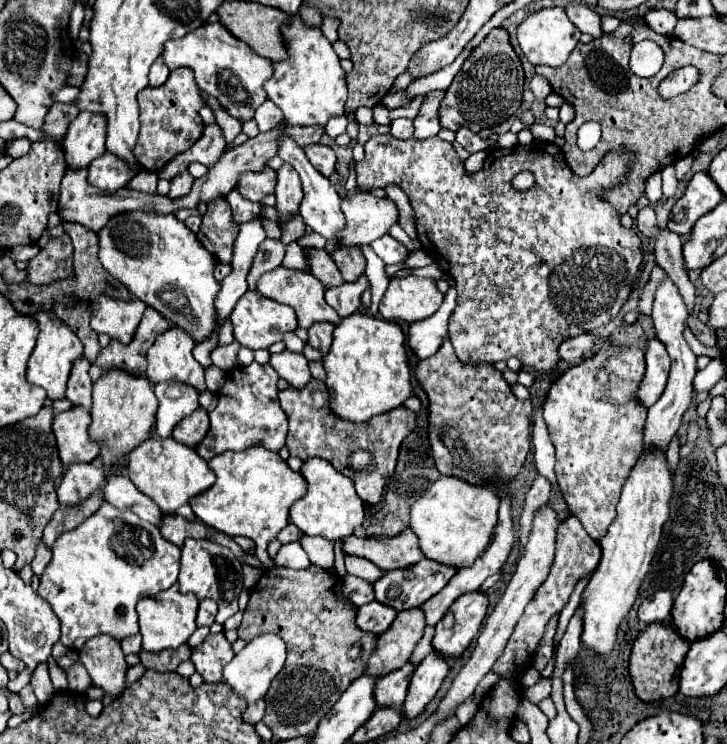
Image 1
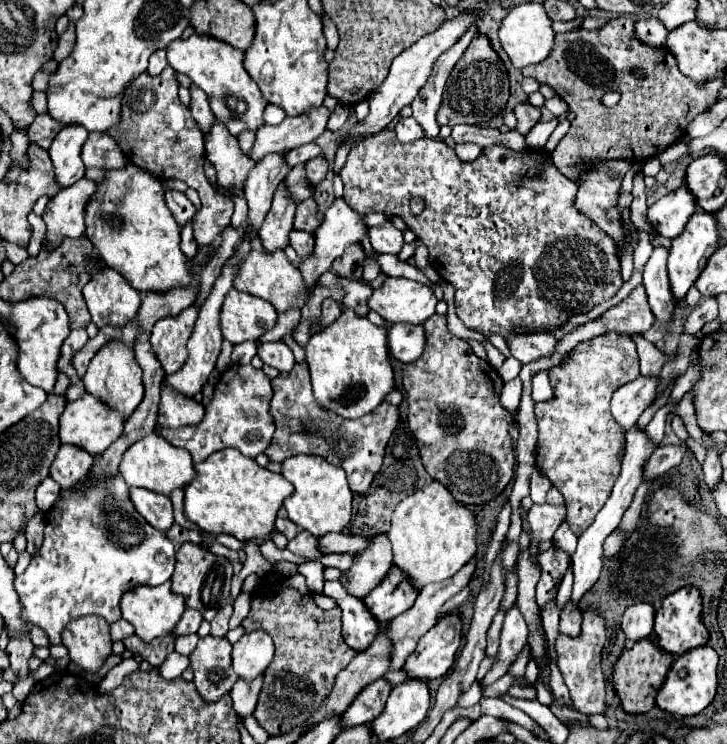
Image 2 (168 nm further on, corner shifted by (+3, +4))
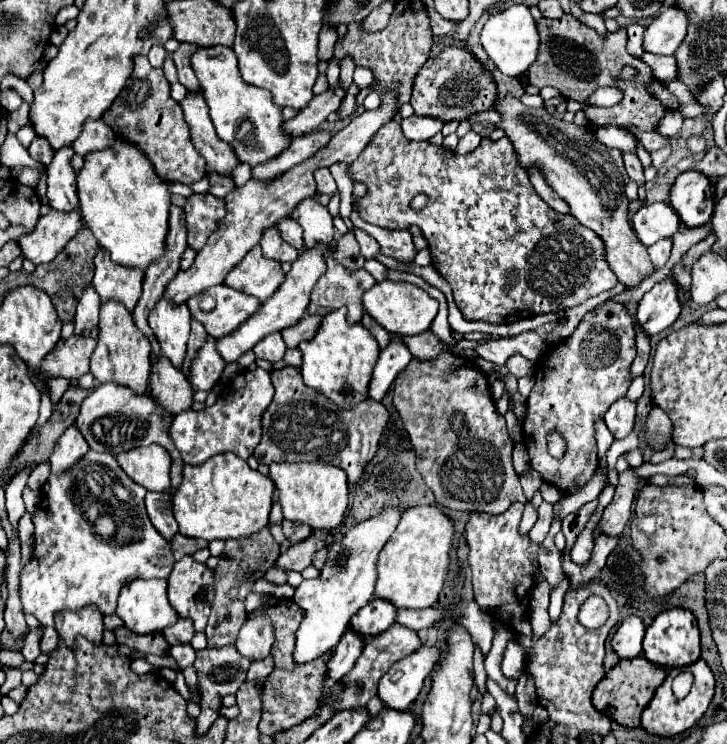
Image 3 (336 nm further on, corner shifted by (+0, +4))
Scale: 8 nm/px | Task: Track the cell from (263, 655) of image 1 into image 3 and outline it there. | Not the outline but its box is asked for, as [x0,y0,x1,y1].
[236,612,274,660]

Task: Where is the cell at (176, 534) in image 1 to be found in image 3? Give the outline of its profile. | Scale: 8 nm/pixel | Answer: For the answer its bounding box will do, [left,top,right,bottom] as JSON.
[170,534,208,560]

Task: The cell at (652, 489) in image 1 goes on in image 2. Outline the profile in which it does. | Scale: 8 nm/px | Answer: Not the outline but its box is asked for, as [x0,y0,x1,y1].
[603,532,627,558]

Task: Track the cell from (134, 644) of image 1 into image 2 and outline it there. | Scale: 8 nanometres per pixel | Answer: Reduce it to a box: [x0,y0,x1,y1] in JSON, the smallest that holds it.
[111,618,133,640]

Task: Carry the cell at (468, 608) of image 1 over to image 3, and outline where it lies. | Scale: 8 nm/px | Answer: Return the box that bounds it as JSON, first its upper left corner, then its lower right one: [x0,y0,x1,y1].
[378,646,442,708]

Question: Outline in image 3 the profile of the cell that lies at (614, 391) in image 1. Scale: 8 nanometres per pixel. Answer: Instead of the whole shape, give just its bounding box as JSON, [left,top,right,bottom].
[522,302,636,494]

